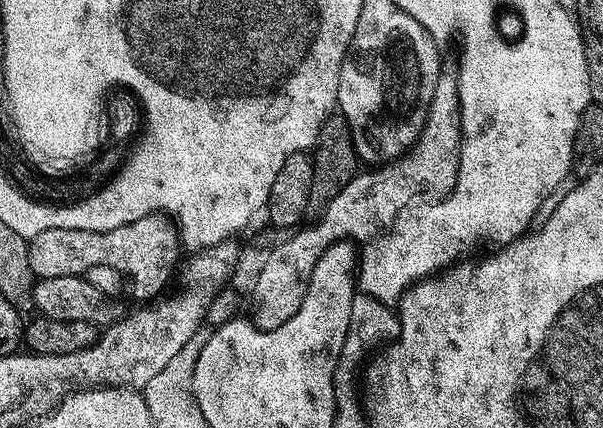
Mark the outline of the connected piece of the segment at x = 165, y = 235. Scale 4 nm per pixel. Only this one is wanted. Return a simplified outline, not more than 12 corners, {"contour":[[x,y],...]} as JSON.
{"contour":[[165,213],[104,232],[48,228],[29,239],[38,278],[97,266],[154,300],[180,230]]}

